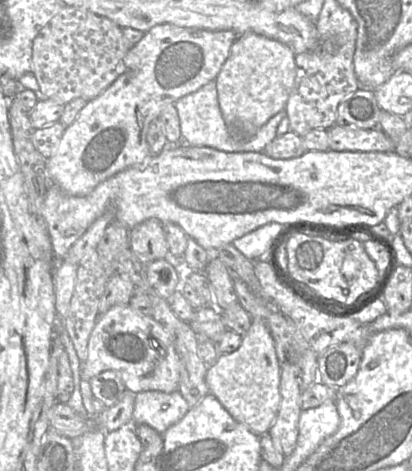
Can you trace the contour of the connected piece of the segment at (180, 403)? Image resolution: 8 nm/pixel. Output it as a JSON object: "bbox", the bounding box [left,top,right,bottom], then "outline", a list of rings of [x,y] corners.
{"bbox":[132,390,189,434],"outline":[[[179,390],[171,393],[143,391],[135,395],[132,422],[136,426],[147,424],[162,434],[180,421],[189,409]]]}

